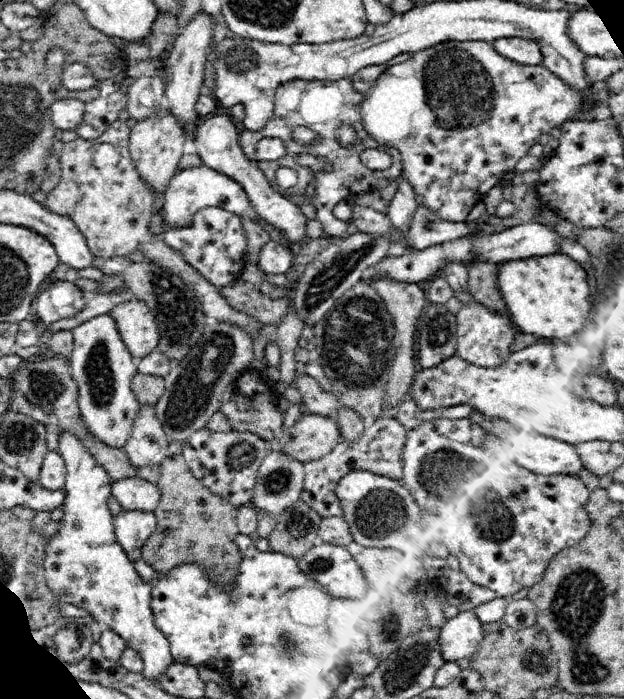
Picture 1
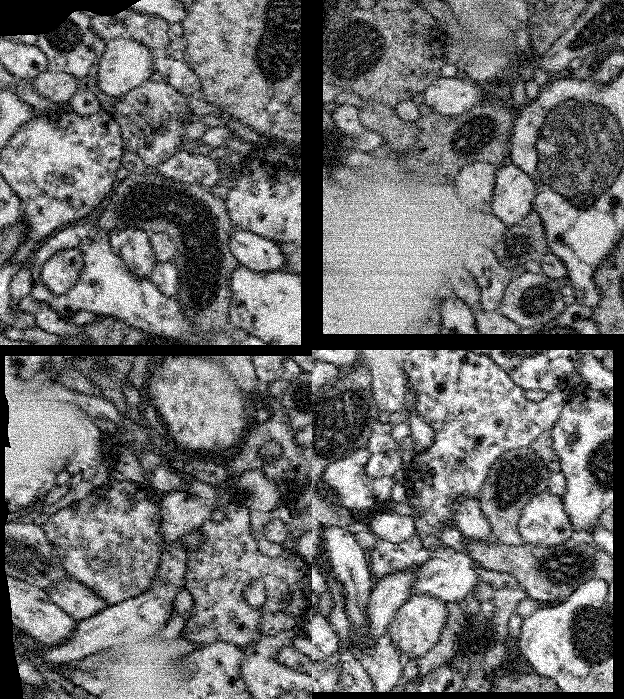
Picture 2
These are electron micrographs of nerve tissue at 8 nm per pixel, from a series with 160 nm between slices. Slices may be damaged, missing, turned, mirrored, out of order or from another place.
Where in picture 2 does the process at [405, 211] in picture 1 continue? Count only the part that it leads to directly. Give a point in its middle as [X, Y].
[123, 625]

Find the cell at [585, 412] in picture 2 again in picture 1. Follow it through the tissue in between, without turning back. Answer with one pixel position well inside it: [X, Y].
[103, 366]

